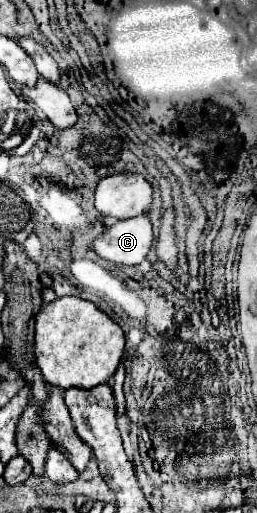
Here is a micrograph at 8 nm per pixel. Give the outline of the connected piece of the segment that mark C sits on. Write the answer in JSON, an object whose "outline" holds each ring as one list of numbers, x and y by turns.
{"outline":[[146,214,136,216,132,220,118,220,108,226,104,234,100,234,92,242,92,250,96,256,124,266,140,264,152,246,152,224]]}

